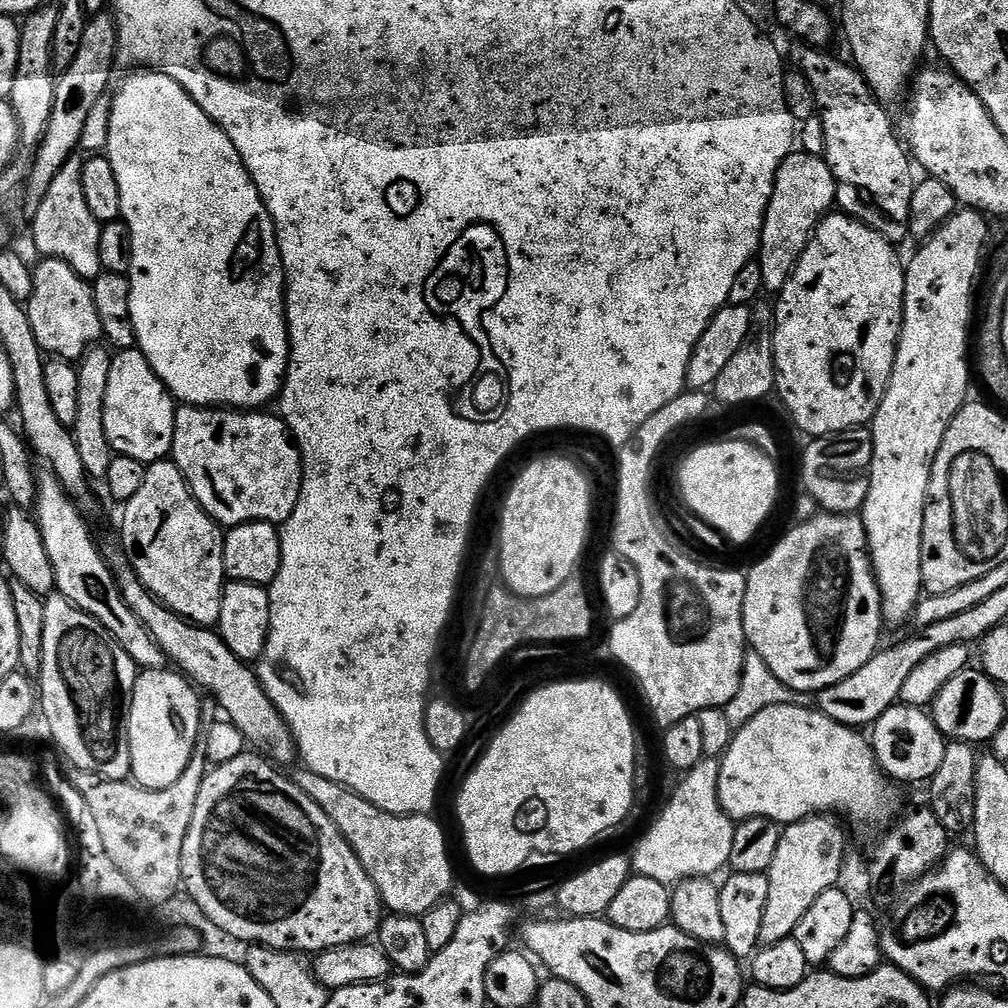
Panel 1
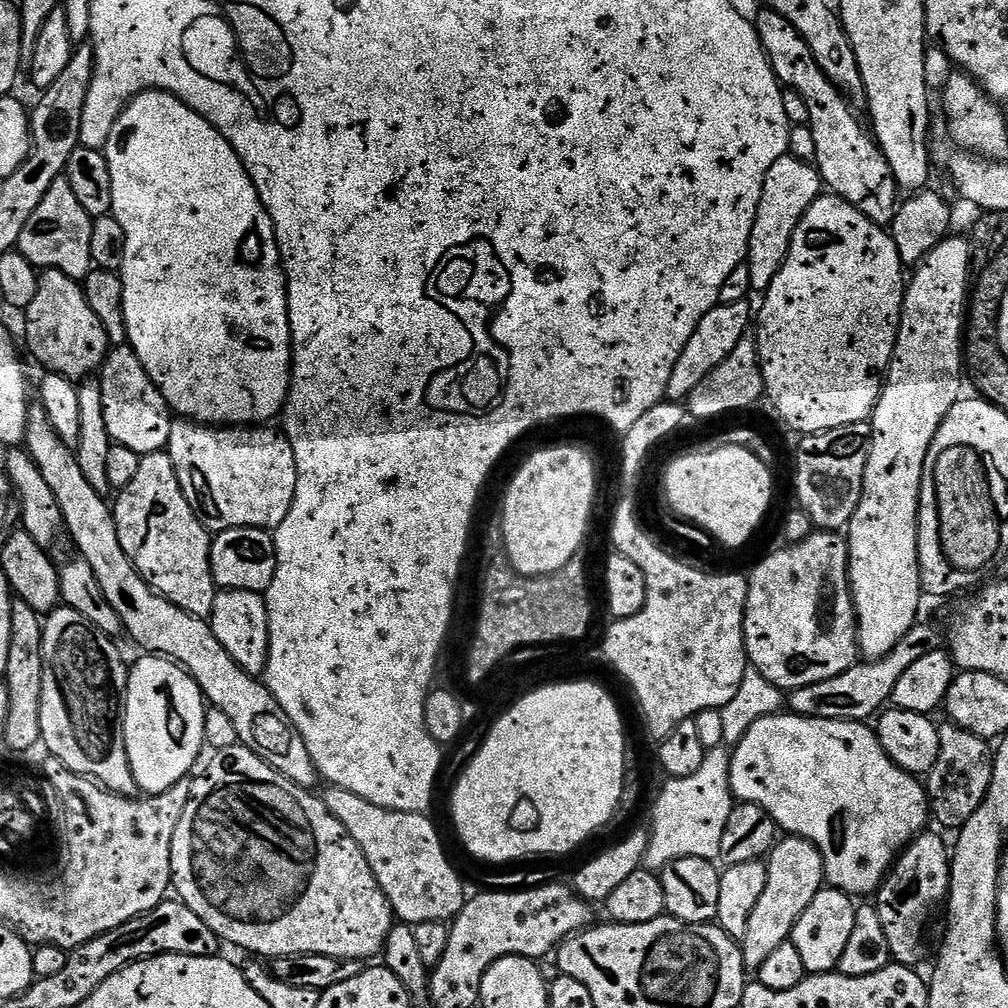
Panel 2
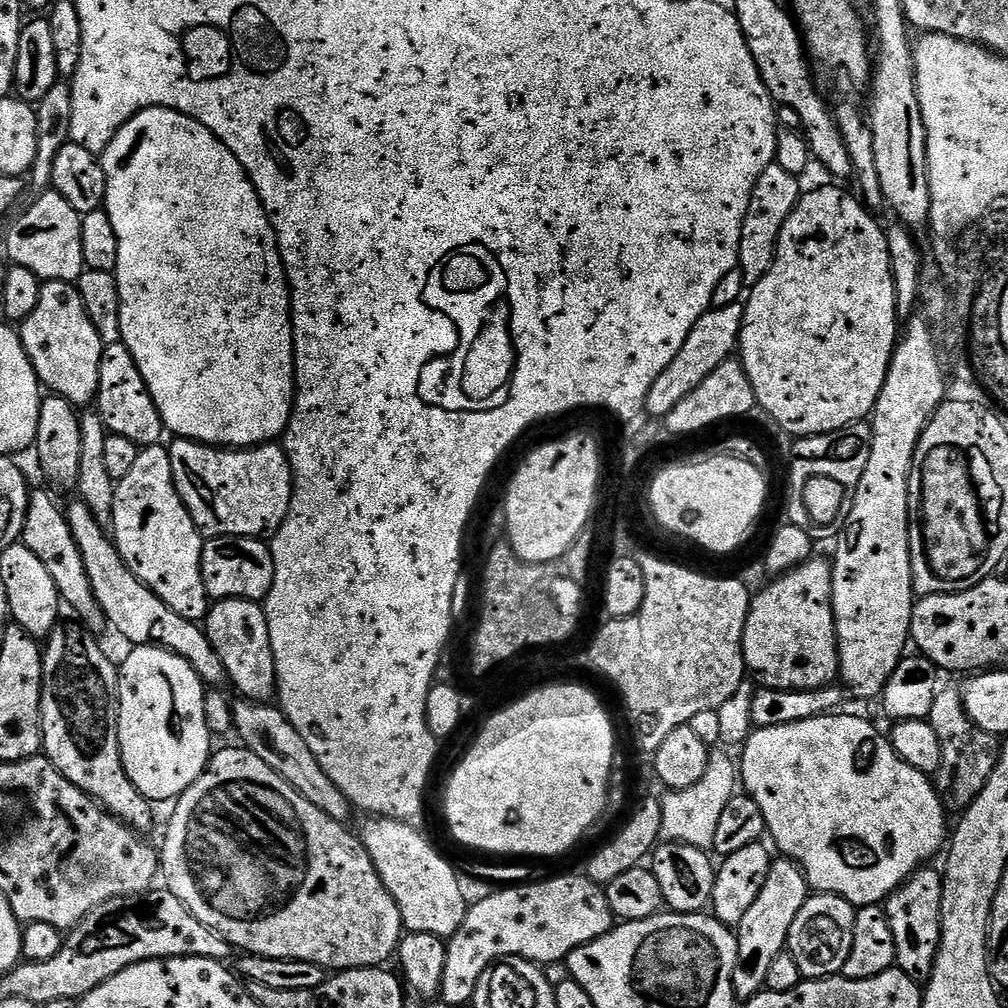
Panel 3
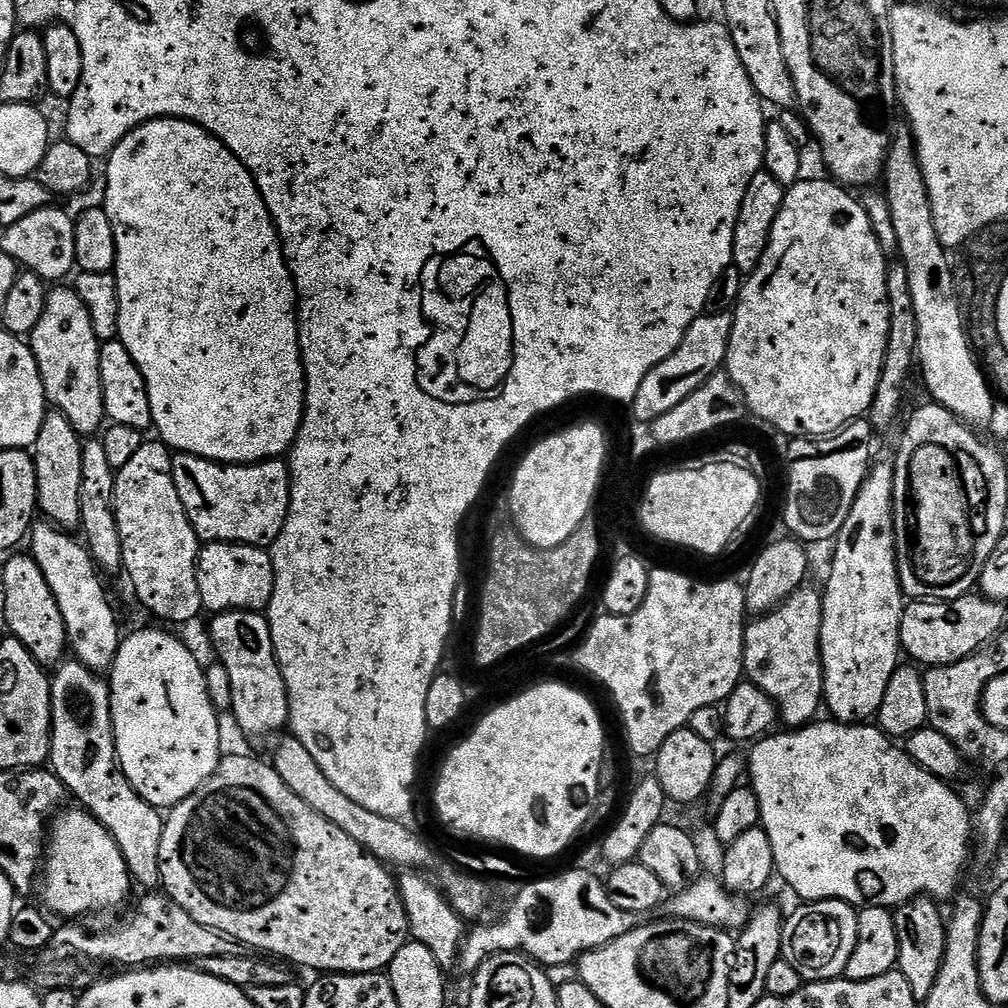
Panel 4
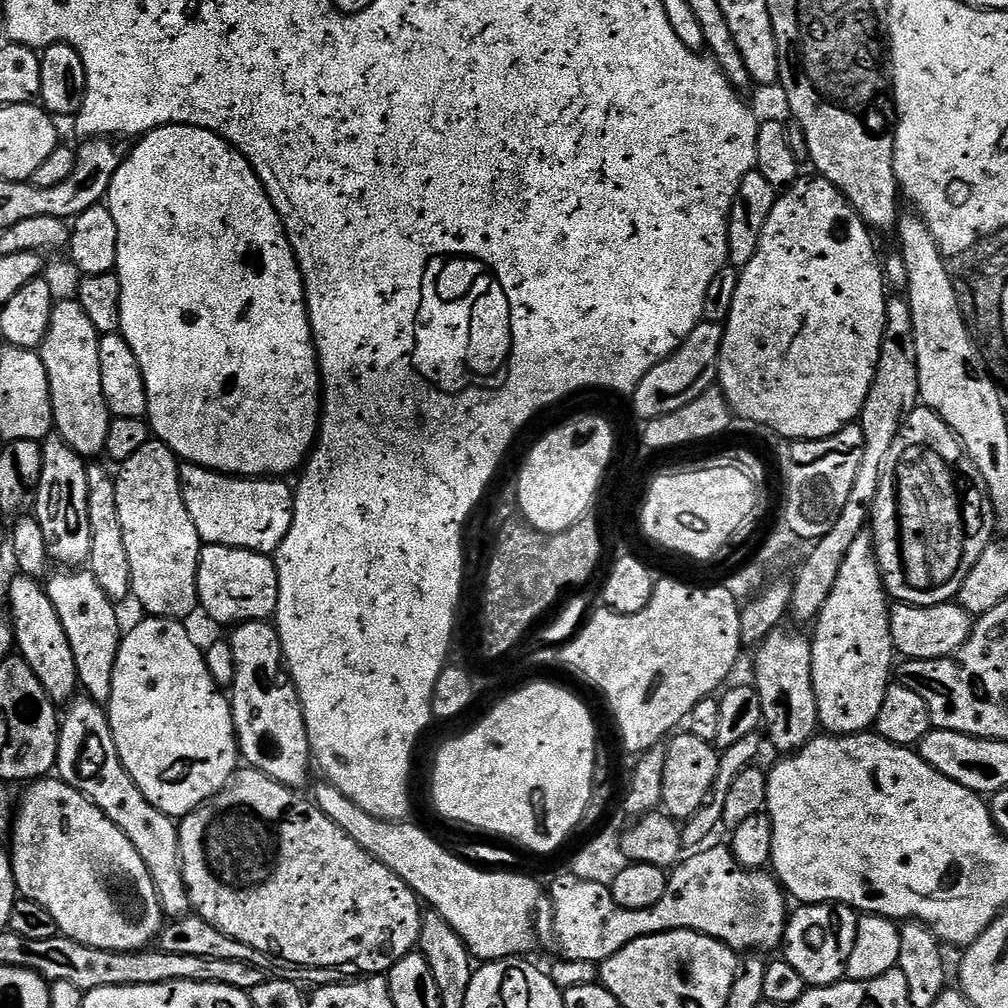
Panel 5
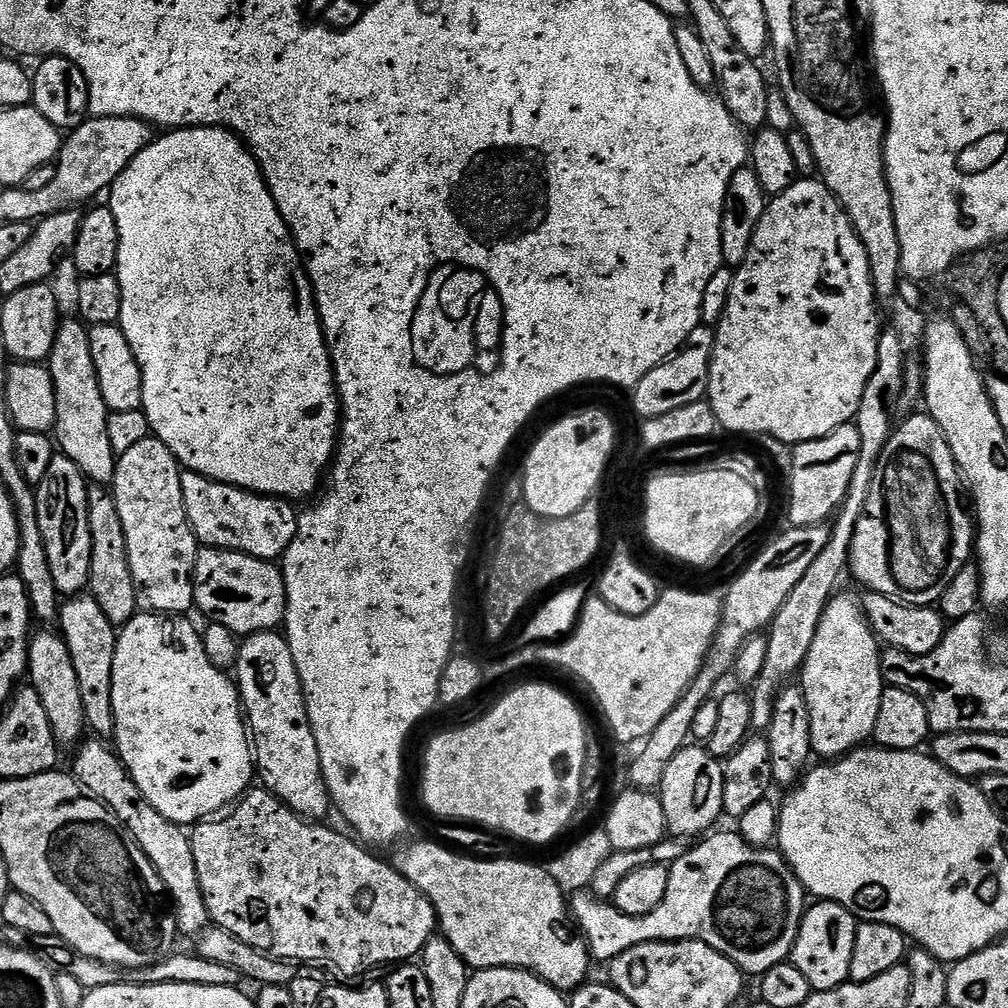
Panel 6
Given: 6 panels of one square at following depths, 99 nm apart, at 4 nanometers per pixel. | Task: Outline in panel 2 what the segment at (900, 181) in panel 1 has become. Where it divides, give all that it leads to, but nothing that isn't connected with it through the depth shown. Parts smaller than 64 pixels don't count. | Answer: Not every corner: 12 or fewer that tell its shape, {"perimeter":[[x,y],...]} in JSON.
{"perimeter":[[761,11],[774,74],[802,96],[814,167],[866,218],[891,225],[898,189],[802,34]]}

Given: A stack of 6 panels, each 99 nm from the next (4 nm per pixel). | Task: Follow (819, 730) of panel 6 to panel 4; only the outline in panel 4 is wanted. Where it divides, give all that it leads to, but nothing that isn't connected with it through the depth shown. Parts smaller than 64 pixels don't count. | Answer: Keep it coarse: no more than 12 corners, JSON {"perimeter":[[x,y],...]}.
{"perimeter":[[871,465],[823,589],[824,704],[879,713],[906,597],[894,467]]}

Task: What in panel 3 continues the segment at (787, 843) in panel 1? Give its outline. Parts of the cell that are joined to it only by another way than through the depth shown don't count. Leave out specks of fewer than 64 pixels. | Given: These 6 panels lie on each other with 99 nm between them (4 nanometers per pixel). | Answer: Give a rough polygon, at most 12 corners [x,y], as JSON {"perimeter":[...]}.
{"perimeter":[[780,858],[735,929],[737,1001],[765,991],[770,962],[809,895]]}

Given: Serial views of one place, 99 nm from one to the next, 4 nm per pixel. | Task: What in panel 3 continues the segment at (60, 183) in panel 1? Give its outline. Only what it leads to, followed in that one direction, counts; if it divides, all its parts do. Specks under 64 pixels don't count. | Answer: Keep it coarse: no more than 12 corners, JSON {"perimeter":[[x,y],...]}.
{"perimeter":[[44,190],[8,232],[8,256],[43,282],[86,271],[82,216]]}

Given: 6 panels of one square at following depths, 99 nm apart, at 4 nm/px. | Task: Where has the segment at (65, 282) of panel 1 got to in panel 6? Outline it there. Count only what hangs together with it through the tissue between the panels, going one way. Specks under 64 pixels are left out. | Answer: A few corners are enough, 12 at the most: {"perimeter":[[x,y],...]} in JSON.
{"perimeter":[[61,319],[46,367],[54,440],[85,480],[111,485],[116,451],[89,325]]}

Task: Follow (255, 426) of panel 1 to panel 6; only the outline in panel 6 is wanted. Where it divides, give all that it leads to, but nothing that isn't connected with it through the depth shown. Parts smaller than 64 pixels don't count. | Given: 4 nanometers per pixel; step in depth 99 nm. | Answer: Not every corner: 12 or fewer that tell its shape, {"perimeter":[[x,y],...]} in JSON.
{"perimeter":[[181,471],[197,541],[276,562],[298,512]]}

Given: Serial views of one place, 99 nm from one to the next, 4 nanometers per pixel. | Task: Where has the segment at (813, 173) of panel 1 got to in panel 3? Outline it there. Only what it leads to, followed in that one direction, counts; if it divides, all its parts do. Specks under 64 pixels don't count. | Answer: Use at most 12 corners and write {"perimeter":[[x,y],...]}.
{"perimeter":[[766,166],[754,186],[738,267],[757,284],[776,257],[801,177]]}

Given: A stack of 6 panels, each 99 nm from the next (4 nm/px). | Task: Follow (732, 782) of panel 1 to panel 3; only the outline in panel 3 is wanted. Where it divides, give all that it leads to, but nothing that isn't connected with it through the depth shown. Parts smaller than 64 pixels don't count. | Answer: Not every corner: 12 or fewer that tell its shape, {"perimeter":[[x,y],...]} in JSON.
{"perimeter":[[860,716],[756,728],[742,788],[813,893],[883,905],[950,820]]}

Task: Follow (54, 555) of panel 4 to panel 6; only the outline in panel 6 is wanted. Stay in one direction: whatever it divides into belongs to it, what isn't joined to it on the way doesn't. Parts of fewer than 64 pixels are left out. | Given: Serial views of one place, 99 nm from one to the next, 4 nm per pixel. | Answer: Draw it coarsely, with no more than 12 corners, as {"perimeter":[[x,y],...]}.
{"perimeter":[[90,594],[65,599],[70,650],[89,729],[116,731],[117,625]]}

